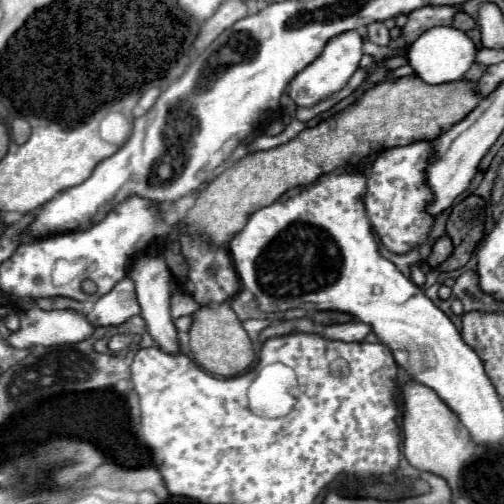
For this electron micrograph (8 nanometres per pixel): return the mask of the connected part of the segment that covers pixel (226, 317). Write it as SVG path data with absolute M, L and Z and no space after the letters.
M223 302L219 306L201 306L191 314L191 330L189 330L189 346L193 352L193 360L215 376L237 376L245 372L253 360L253 344L247 336L241 320L231 308L231 302Z

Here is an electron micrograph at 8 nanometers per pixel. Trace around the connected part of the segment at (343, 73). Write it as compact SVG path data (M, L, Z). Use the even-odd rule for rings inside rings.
M347 30L343 34L333 36L323 52L309 64L305 66L289 84L289 94L295 100L297 106L313 106L321 100L325 100L327 96L339 92L347 80L353 76L353 72L359 68L359 60L363 56L363 38L357 30Z

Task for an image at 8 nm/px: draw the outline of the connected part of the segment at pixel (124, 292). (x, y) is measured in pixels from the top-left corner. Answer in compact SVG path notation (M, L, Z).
M125 276L121 282L115 284L115 288L107 294L103 294L93 310L87 314L89 322L93 326L119 326L127 318L139 314L139 302L135 296L135 284L129 276Z

